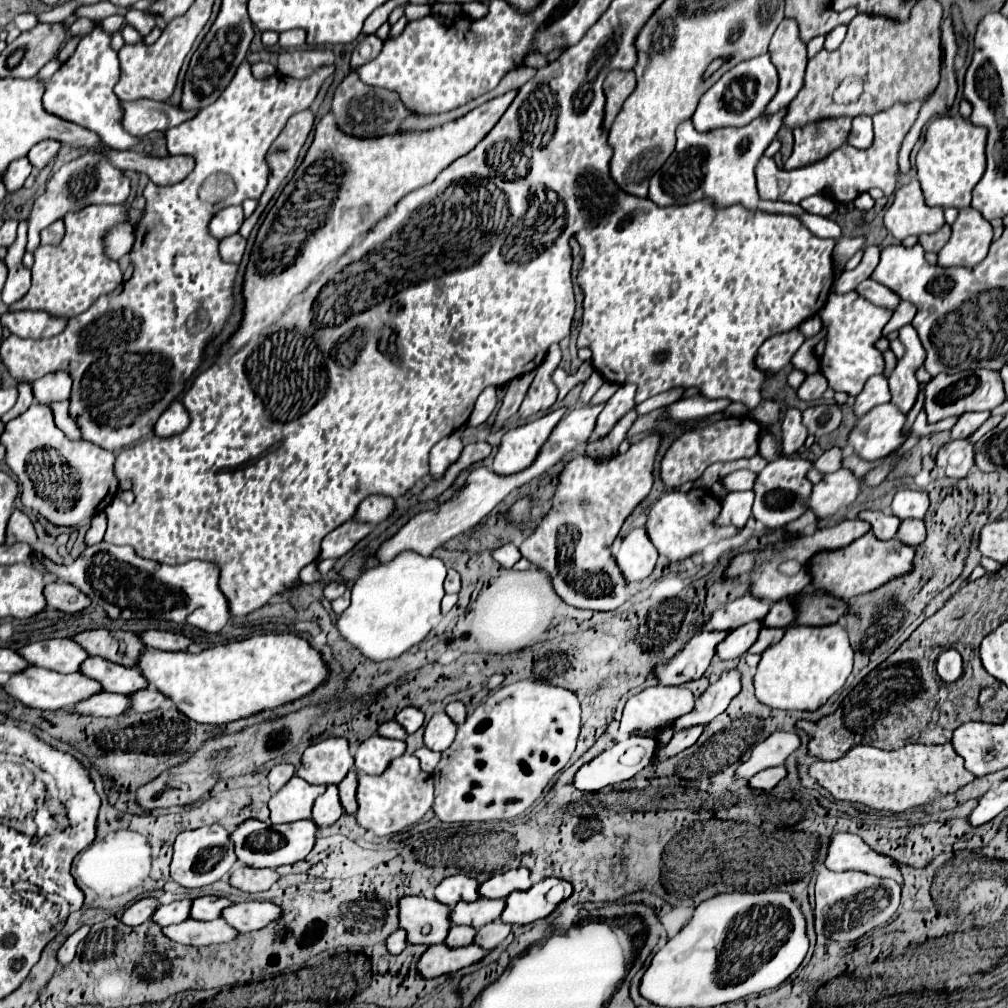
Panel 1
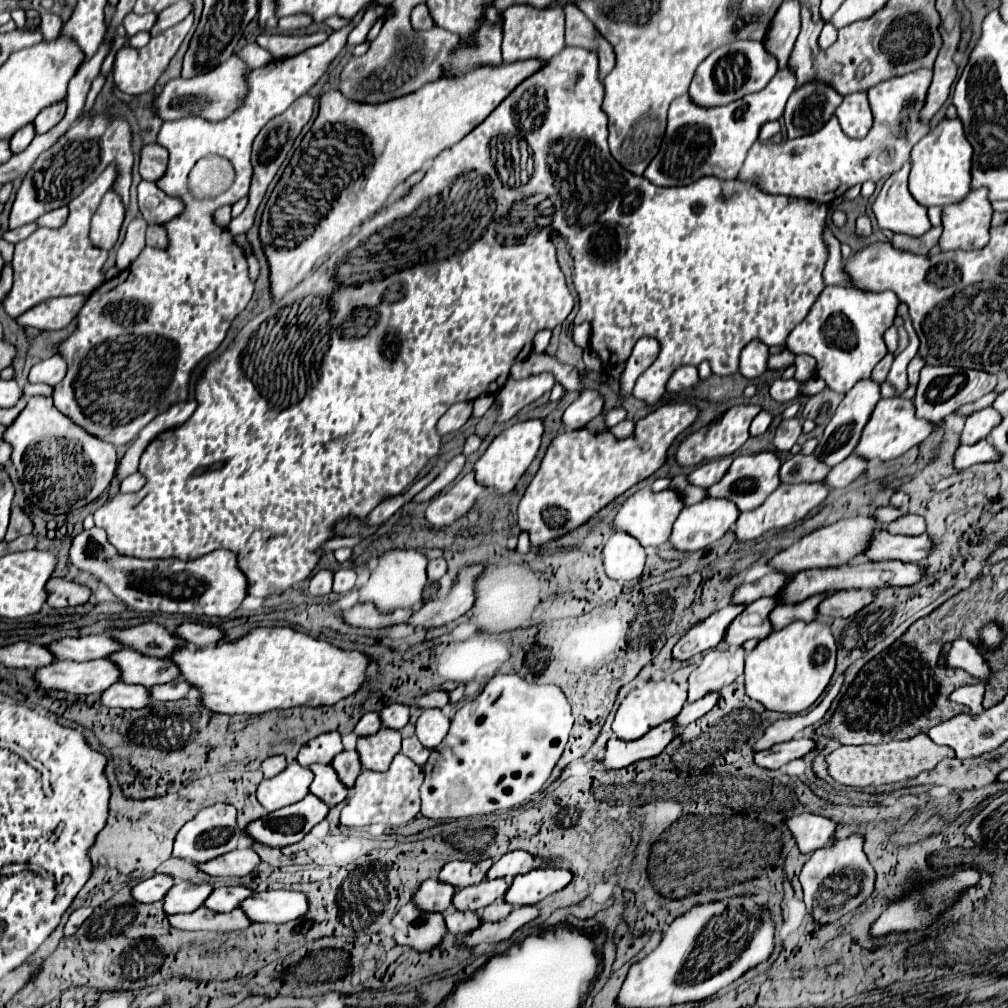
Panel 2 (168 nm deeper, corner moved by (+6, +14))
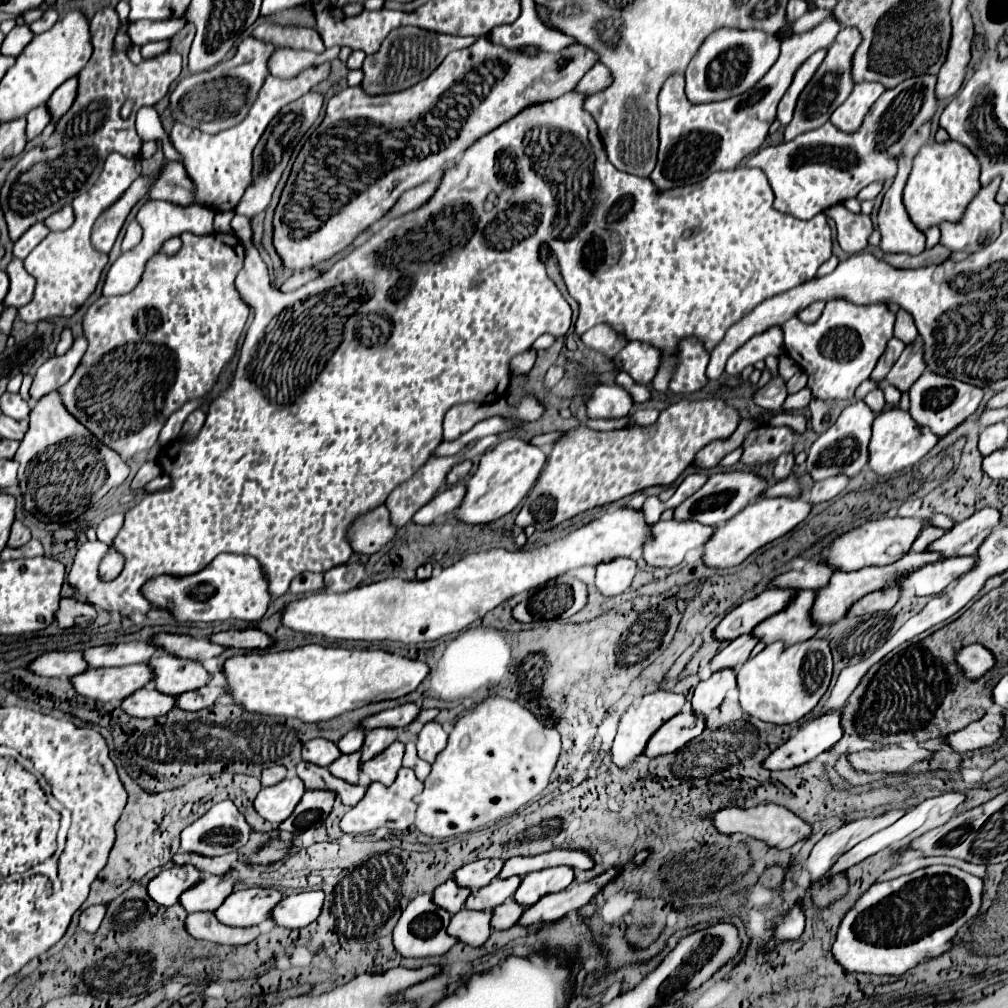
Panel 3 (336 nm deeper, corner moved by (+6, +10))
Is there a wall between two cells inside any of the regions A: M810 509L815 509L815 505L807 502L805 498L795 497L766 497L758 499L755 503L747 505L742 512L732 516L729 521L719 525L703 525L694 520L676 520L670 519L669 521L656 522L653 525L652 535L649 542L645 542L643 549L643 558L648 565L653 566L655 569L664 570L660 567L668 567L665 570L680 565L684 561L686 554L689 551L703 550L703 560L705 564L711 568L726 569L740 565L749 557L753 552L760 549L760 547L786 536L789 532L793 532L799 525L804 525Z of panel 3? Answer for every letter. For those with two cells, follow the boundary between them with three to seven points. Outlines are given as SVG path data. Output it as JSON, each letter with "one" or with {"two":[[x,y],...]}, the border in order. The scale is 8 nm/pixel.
{"A":{"two":[[718,525],[706,541],[703,549]]}}

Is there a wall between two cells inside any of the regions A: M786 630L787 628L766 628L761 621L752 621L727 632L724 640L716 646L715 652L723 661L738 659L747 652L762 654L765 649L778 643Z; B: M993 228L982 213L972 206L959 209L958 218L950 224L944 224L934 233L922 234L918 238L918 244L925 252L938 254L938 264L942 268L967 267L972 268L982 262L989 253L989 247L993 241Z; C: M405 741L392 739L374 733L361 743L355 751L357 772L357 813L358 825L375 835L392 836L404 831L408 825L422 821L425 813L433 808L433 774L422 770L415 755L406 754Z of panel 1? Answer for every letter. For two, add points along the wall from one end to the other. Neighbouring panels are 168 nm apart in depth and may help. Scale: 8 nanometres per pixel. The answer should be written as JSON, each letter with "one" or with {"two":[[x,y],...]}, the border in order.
{"A":{"two":[[763,626],[747,649],[748,651]]},"B":{"two":[[951,225],[949,239],[937,252]]},"C":{"two":[[405,753],[394,757],[384,770],[378,774],[367,774],[362,770],[356,770]]}}

